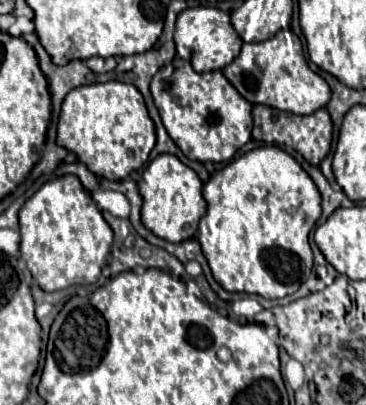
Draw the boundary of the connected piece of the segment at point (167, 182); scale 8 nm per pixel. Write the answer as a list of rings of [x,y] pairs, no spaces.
[[[159,155],[155,157],[143,171],[143,179],[139,183],[139,195],[143,199],[141,221],[149,231],[157,237],[167,239],[171,243],[193,239],[197,233],[197,223],[207,211],[207,203],[201,195],[201,179],[193,169],[183,165],[175,155]]]

